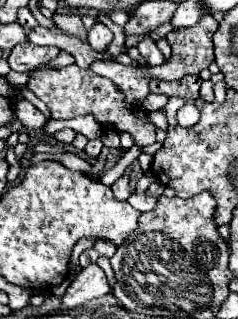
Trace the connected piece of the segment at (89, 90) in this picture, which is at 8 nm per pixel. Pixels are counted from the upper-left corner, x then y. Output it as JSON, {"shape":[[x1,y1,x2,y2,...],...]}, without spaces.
{"shape":[[75,63,63,69,39,69,31,75,27,85,41,101,51,109,53,119,73,119,77,115,93,115,101,127,113,127,117,133,129,133,135,139,135,145,145,147,155,143,155,125,149,119,139,119,135,109,125,103,123,91,109,81,93,73,91,69,79,69]]}

